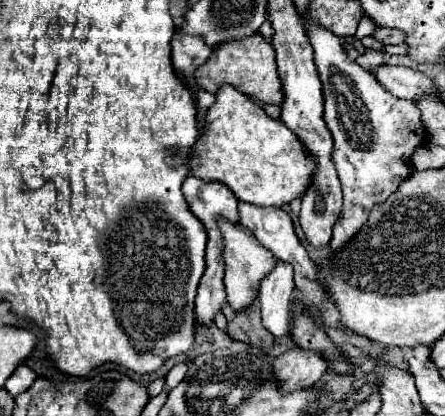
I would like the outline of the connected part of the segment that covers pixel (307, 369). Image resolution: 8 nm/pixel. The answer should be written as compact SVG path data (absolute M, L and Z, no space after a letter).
M292 347L272 361L272 369L284 391L312 387L326 371L328 361L320 351Z

